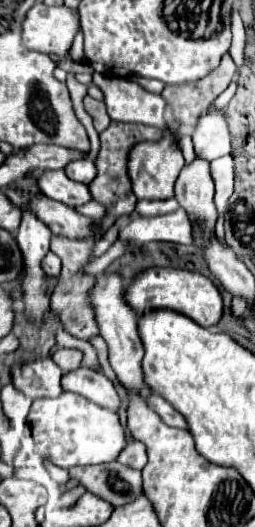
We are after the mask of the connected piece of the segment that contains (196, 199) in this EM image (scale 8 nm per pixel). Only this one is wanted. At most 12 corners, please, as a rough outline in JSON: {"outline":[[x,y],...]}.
{"outline":[[196,156],[176,180],[176,200],[214,230],[210,162]]}

